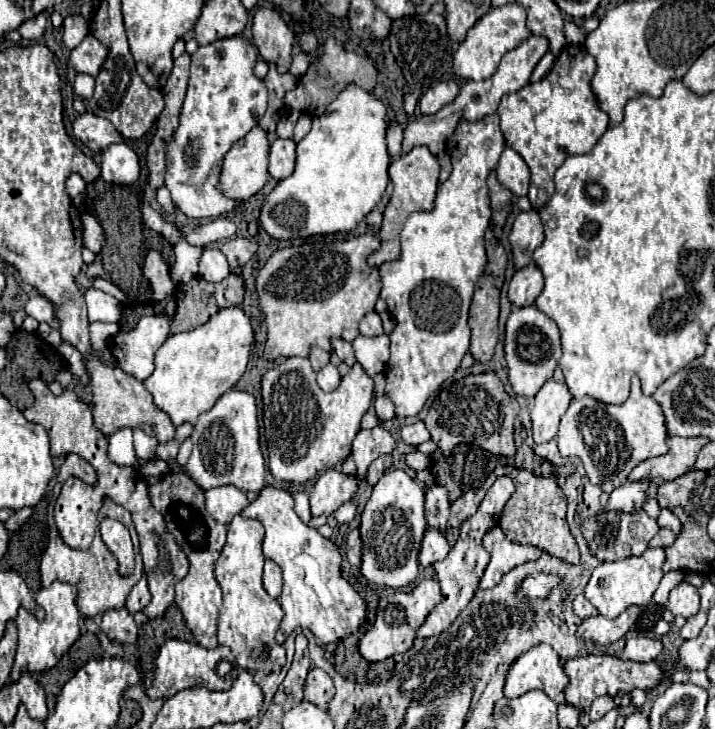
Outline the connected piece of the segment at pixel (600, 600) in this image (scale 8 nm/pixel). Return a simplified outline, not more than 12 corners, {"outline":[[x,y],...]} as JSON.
{"outline":[[664,549],[602,563],[584,595],[600,615],[648,607]]}

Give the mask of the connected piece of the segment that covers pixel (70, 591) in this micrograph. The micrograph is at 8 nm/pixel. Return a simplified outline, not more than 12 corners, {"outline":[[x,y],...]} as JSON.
{"outline":[[54,581],[36,593],[46,617],[20,607],[10,673],[52,669],[80,637],[78,589]]}

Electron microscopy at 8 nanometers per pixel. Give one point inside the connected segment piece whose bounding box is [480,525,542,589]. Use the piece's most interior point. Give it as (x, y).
(504, 554)

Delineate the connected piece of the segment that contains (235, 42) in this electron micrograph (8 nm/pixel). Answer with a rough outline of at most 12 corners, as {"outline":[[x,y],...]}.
{"outline":[[256,45],[192,55],[166,143],[166,187],[188,219],[228,217],[224,155],[258,125]]}

